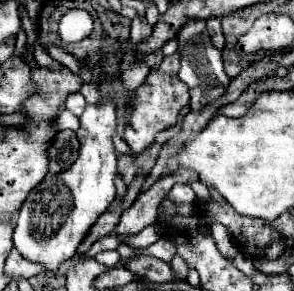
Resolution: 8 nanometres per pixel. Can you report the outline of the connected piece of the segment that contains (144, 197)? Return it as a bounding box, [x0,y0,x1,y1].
[115,170,199,236]

